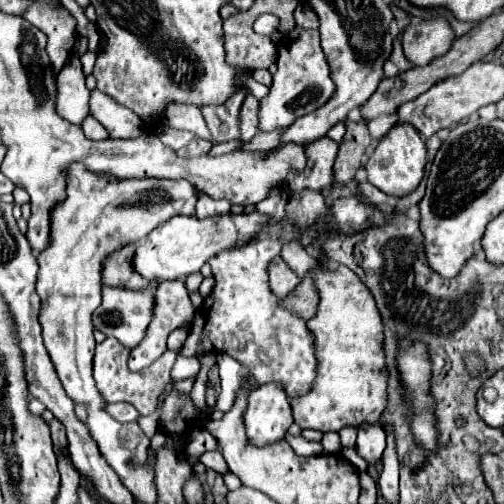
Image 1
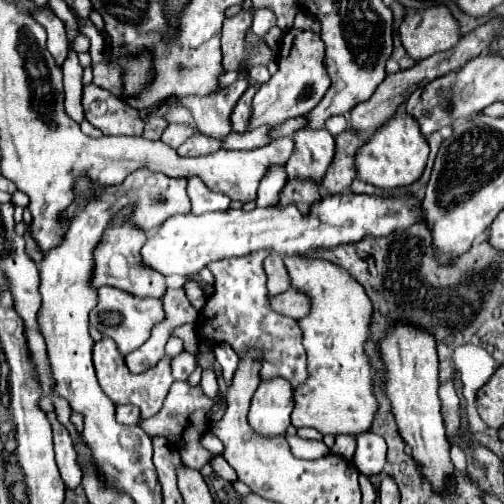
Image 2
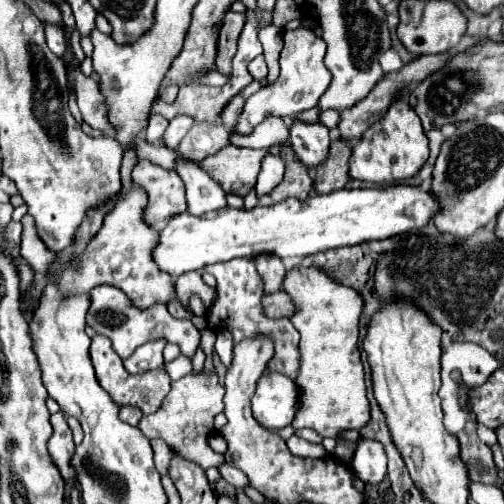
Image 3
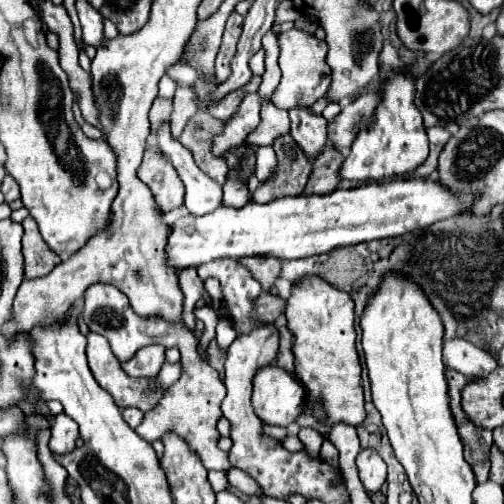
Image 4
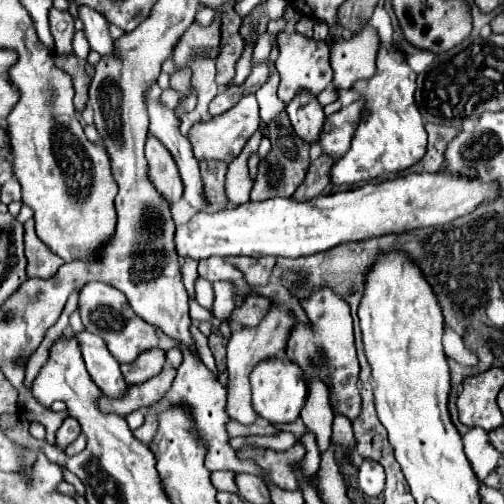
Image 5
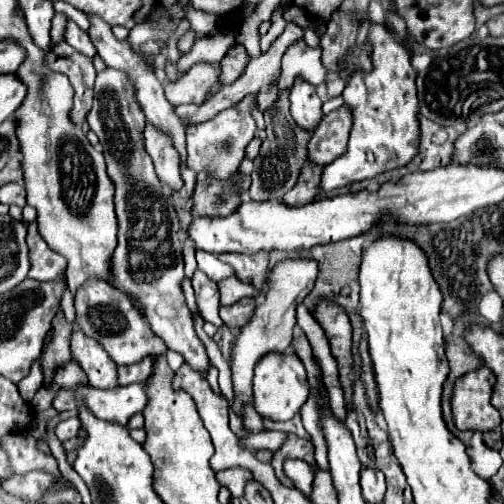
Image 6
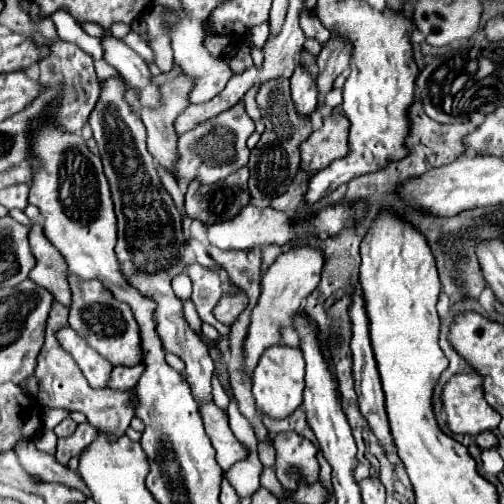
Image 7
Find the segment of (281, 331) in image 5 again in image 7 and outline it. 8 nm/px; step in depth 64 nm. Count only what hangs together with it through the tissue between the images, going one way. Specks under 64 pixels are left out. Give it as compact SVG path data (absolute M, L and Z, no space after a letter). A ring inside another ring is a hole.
M304 244L304 246L294 246L288 252L282 252L274 260L274 264L266 270L260 282L262 292L260 292L258 304L252 310L252 322L250 322L250 330L248 330L246 344L244 344L246 372L252 372L256 368L258 358L268 346L282 344L280 328L292 326L292 318L298 314L302 300L318 286L322 266L324 266L324 254L320 252L320 248L312 248Z

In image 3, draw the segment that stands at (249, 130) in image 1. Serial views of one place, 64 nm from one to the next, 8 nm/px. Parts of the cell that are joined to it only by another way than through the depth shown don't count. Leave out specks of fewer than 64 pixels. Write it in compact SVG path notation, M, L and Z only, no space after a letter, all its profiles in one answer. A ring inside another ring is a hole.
M254 80L251 82L242 92L236 94L226 106L224 106L224 110L220 112L220 120L222 120L222 124L230 130L230 128L234 128L236 126L236 120L238 120L238 116L240 116L240 112L242 112L242 106L244 106L245 101L254 93L260 90L260 82L258 80Z

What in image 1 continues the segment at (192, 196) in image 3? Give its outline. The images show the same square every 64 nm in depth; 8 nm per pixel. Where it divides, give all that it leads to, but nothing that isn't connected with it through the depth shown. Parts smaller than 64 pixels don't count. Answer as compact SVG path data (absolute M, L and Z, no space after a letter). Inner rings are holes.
M196 190L196 192L198 192L198 202L196 202L196 216L198 218L208 218L208 216L230 212L230 202L228 200L224 200L224 198L214 200L200 190Z

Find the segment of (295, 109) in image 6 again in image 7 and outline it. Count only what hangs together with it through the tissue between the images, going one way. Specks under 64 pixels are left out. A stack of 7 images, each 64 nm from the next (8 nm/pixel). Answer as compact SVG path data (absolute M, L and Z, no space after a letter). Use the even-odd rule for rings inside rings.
M296 66L290 78L290 84L292 84L292 100L296 104L296 110L302 116L310 116L318 106L318 90L316 90L312 74Z

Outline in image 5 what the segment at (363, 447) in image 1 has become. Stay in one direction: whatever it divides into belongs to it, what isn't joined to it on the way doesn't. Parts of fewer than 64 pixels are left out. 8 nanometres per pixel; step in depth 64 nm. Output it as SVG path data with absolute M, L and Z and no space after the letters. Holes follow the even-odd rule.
M374 460L360 462L358 484L360 484L360 490L364 492L364 496L368 496L368 498L380 496L384 490L384 480L386 480L384 468L378 462L374 462Z

